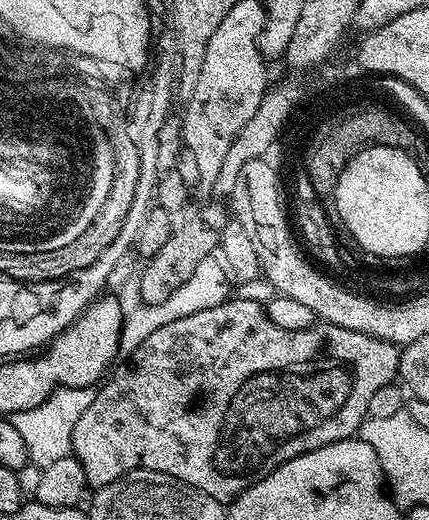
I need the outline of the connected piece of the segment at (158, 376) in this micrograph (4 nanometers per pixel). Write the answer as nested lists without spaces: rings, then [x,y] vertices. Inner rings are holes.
[[[232,296],[214,308],[194,312],[194,316],[182,316],[182,320],[174,320],[158,328],[158,332],[150,332],[150,336],[142,340],[139,348],[125,362],[128,363],[116,375],[113,373],[95,391],[92,403],[88,405],[86,412],[82,412],[82,416],[78,416],[78,424],[74,424],[72,454],[82,464],[89,487],[105,486],[116,482],[132,470],[143,468],[168,474],[171,478],[185,482],[195,490],[201,490],[215,498],[231,500],[254,483],[270,476],[270,472],[274,472],[282,464],[294,460],[299,454],[317,450],[332,442],[351,439],[359,431],[364,419],[369,417],[368,405],[374,392],[397,377],[400,350],[390,342],[383,342],[381,338],[374,338],[371,334],[363,334],[357,330],[348,330],[341,325],[316,324],[306,330],[282,330],[278,324],[274,324],[263,305],[259,306],[252,298]]]

